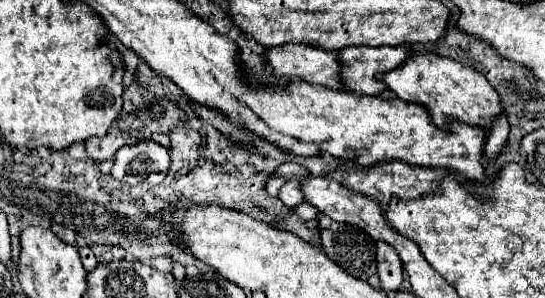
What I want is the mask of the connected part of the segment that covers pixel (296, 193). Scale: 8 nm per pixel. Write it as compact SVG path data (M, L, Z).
M290 180L290 182L286 182L284 186L282 186L282 190L280 190L280 196L278 196L286 206L290 206L290 208L294 208L296 204L300 204L300 202L304 202L304 196L300 194L300 190L298 190L298 184L294 182L294 180Z

